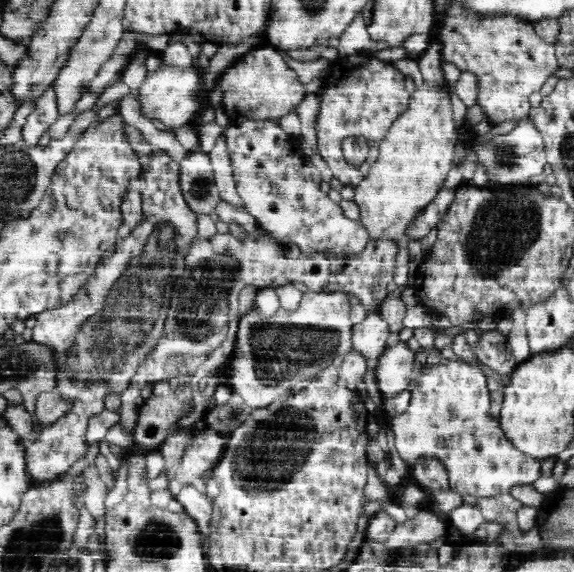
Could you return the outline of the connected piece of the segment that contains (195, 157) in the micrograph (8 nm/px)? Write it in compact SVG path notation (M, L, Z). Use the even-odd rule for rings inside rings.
M201 150L191 152L181 165L181 187L185 200L200 214L210 214L223 201L211 157Z

